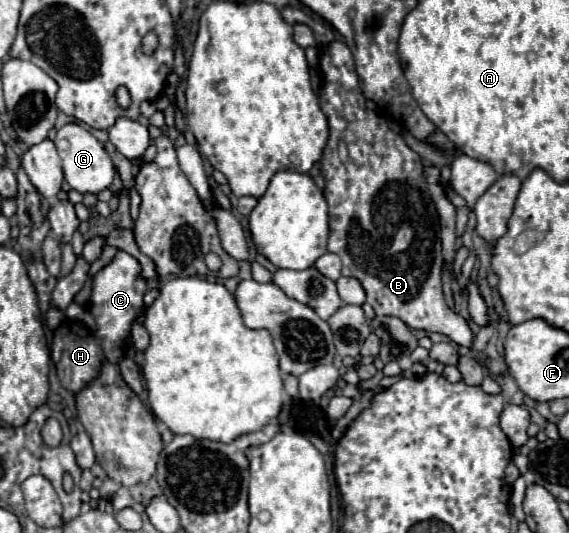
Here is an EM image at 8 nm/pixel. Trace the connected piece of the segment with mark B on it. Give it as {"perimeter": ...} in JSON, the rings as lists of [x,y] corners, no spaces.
{"perimeter":[[[331,42],[321,58],[323,90],[319,104],[329,120],[329,140],[321,158],[321,176],[325,178],[323,196],[329,204],[329,252],[335,252],[343,260],[343,274],[357,278],[365,292],[367,302],[377,316],[397,316],[409,328],[441,332],[453,342],[473,350],[473,332],[469,324],[455,314],[443,300],[441,288],[441,232],[435,204],[429,196],[425,178],[421,176],[421,158],[413,152],[405,140],[395,134],[383,118],[367,110],[365,96],[359,90],[359,78],[355,72],[355,60],[345,42]]]}

